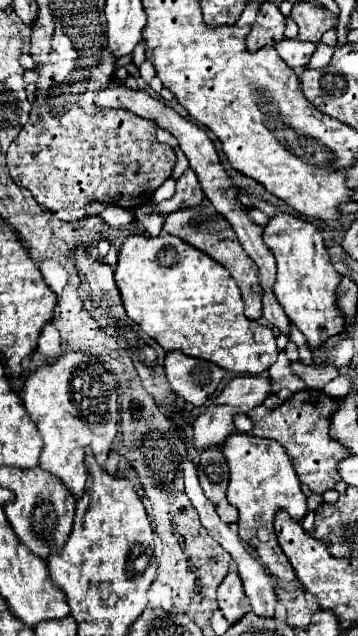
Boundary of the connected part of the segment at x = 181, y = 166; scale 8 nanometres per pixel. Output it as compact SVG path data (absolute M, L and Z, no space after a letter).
M174 149L174 151L176 151L176 157L178 157L178 161L175 163L172 172L172 178L177 180L178 177L180 177L180 175L182 175L182 173L184 173L189 168L189 162L180 149Z

